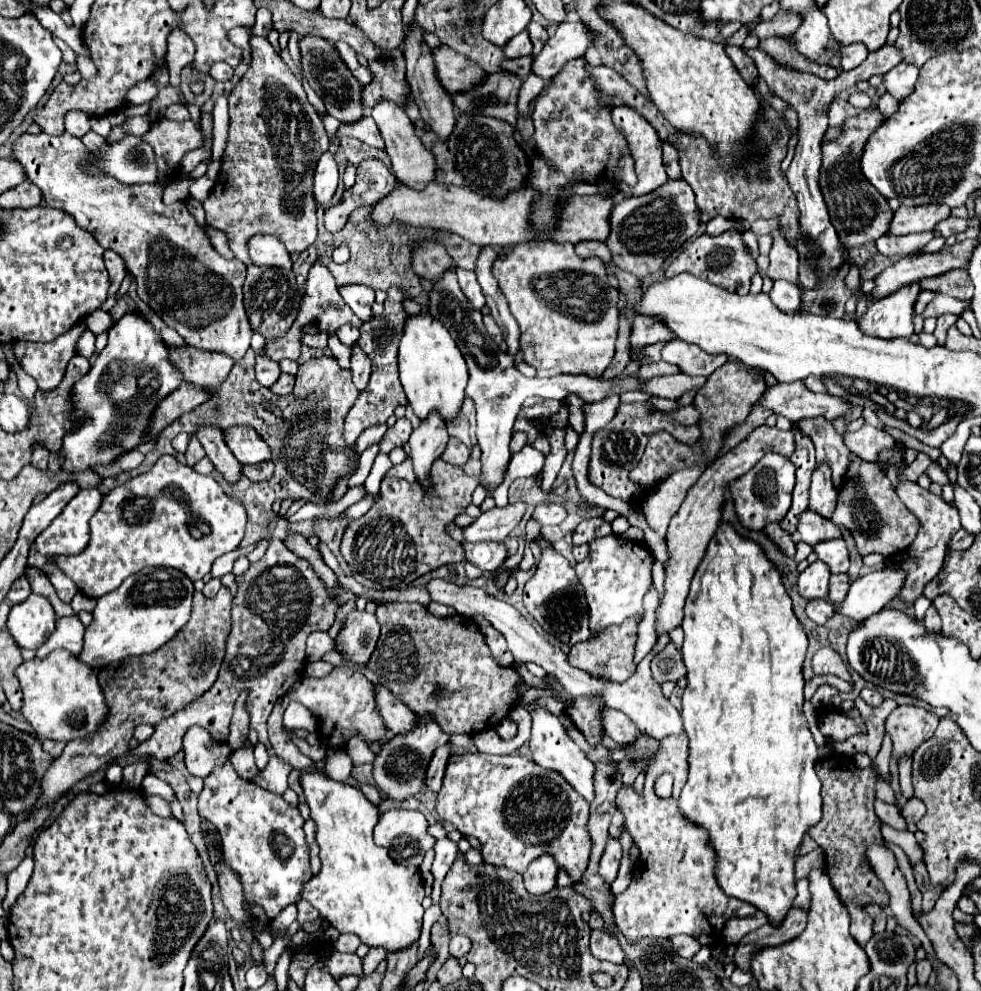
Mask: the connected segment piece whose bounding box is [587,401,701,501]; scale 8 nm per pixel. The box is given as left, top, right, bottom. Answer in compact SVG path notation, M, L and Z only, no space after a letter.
M649 401L619 403L617 413L611 419L611 423L607 423L603 429L595 431L595 435L593 435L591 459L589 459L589 471L587 471L589 481L611 497L619 497L623 501L639 501L643 495L643 487L639 487L637 483L631 483L629 471L631 471L631 467L635 467L641 461L645 445L655 431L669 431L673 437L677 437L685 445L695 445L695 441L699 441L699 437L701 437L699 425L691 425L691 427L681 425L681 423L673 421L667 413L655 409Z

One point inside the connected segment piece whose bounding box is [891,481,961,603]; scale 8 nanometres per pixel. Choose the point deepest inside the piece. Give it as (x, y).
(939, 520)

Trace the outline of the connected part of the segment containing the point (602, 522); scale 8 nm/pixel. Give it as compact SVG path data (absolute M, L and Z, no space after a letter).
M587 517L585 521L579 523L579 527L573 533L573 545L581 545L581 543L589 543L595 537L605 537L611 533L611 521L607 521L605 517Z

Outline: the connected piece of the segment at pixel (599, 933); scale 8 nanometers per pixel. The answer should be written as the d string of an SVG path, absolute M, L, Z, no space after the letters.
M603 929L591 931L591 953L601 961L611 961L611 963L617 963L617 965L623 963L621 945Z

